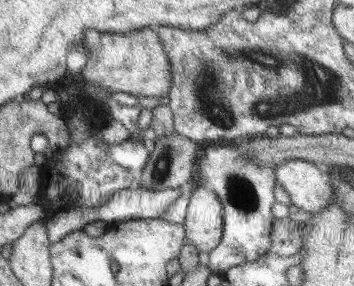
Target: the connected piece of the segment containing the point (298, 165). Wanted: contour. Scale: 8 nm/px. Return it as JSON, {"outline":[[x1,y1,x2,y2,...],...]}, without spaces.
{"outline":[[285,160,283,164,277,164,275,168,275,184,281,184,281,188,289,194,291,204,305,210,307,214,313,212,321,212,325,210,331,200,333,200,333,190,335,190,335,182,329,176,329,172,325,172,323,168,317,168,311,162,303,162,303,160]]}

